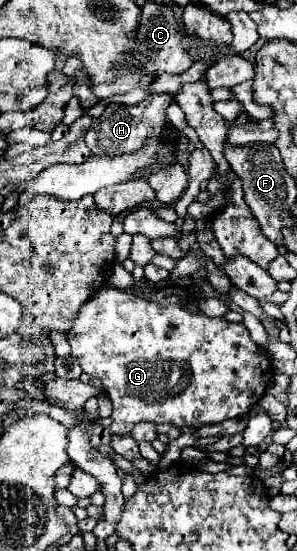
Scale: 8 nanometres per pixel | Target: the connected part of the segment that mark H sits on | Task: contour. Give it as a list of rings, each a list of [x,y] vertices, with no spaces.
[[[152,93],[148,95],[144,101],[136,103],[136,105],[122,105],[122,103],[108,103],[106,109],[102,111],[102,115],[98,119],[94,119],[94,123],[90,125],[90,131],[86,133],[86,145],[90,147],[90,151],[94,155],[108,155],[108,157],[116,157],[122,153],[130,153],[136,151],[138,147],[144,145],[146,135],[150,129],[162,127],[166,123],[166,115],[164,109],[168,107],[168,103],[172,101],[172,95],[168,93]]]

